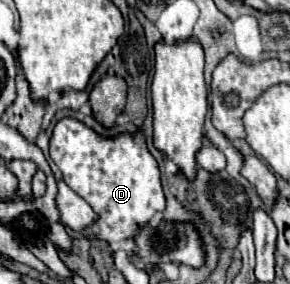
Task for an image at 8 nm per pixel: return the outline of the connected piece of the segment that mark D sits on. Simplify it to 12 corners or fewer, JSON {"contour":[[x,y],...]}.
{"contour":[[65,117],[51,159],[109,245],[165,209],[141,135]]}

